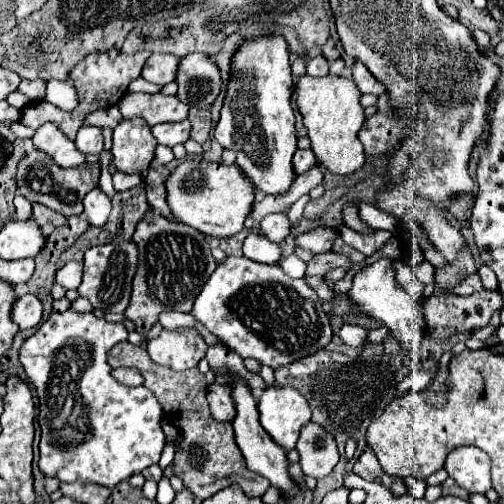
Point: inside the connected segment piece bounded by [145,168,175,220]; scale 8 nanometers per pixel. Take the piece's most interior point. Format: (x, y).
(156, 192)

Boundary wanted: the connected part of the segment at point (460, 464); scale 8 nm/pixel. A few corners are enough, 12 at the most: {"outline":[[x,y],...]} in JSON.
{"outline":[[459,446],[445,460],[447,474],[467,492],[491,488],[489,456]]}

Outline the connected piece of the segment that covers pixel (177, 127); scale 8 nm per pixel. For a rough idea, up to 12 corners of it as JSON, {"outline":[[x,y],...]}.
{"outline":[[189,120],[155,124],[159,144],[173,148],[189,138]]}

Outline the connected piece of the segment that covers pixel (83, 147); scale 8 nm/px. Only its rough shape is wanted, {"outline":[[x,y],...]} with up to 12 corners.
{"outline":[[81,128],[75,144],[83,154],[101,154],[103,128]]}

